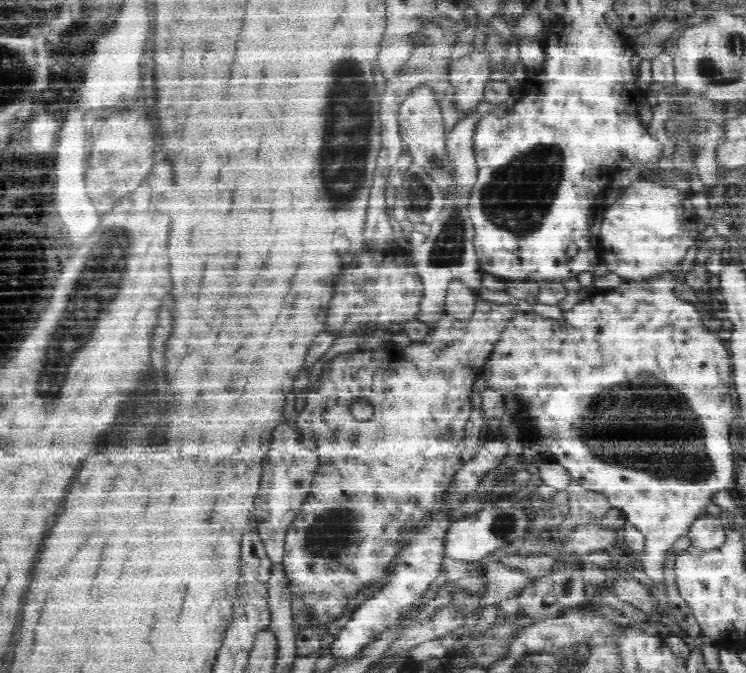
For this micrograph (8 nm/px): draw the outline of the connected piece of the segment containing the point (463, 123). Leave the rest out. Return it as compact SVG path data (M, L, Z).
M477 110L462 111L458 123L449 132L448 150L457 170L459 188L470 192L478 178L474 135L481 114Z

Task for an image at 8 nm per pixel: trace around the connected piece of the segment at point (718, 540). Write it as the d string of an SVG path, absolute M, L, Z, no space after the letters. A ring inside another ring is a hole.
M710 514L702 515L687 532L692 547L707 551L720 549L728 542L728 534L720 519L716 520Z

